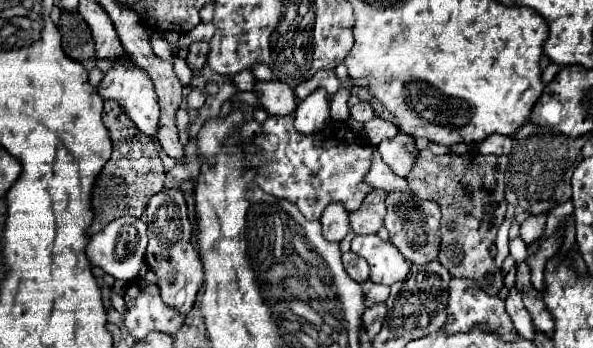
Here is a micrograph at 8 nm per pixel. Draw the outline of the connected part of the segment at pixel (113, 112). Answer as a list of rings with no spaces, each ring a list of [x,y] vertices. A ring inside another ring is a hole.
[[[105,100],[103,122],[113,140],[113,156],[103,166],[103,170],[97,176],[97,182],[93,186],[95,218],[89,228],[89,234],[99,232],[109,222],[113,222],[115,218],[121,218],[121,216],[141,218],[149,198],[165,188],[165,172],[163,172],[159,152],[151,144],[149,136],[141,134],[141,130],[137,130],[137,126],[133,126],[133,120],[129,120],[121,112],[121,108],[117,106],[115,100]]]

